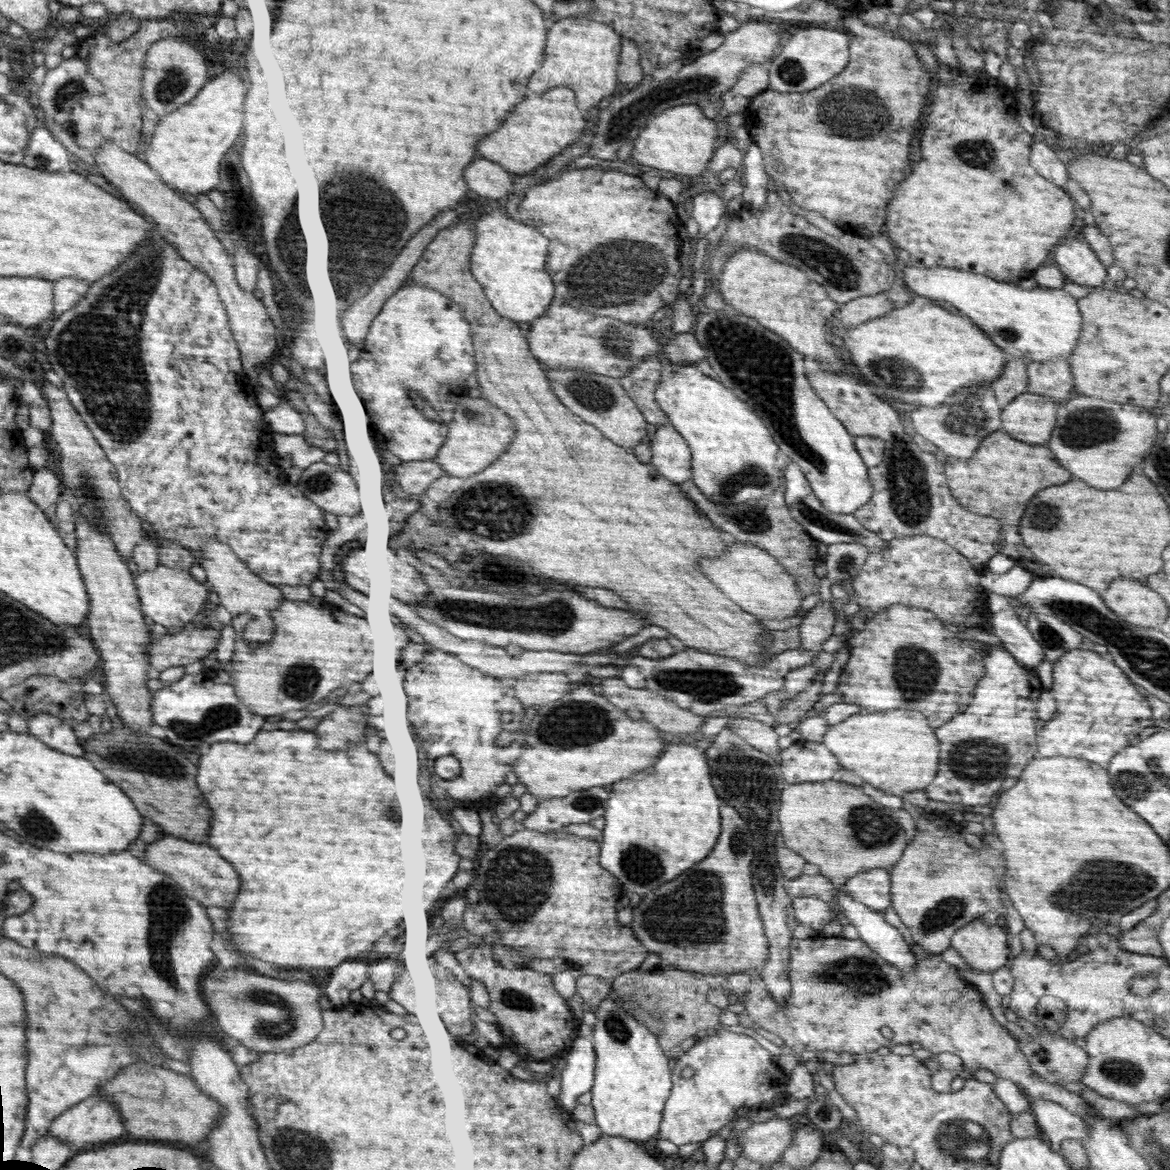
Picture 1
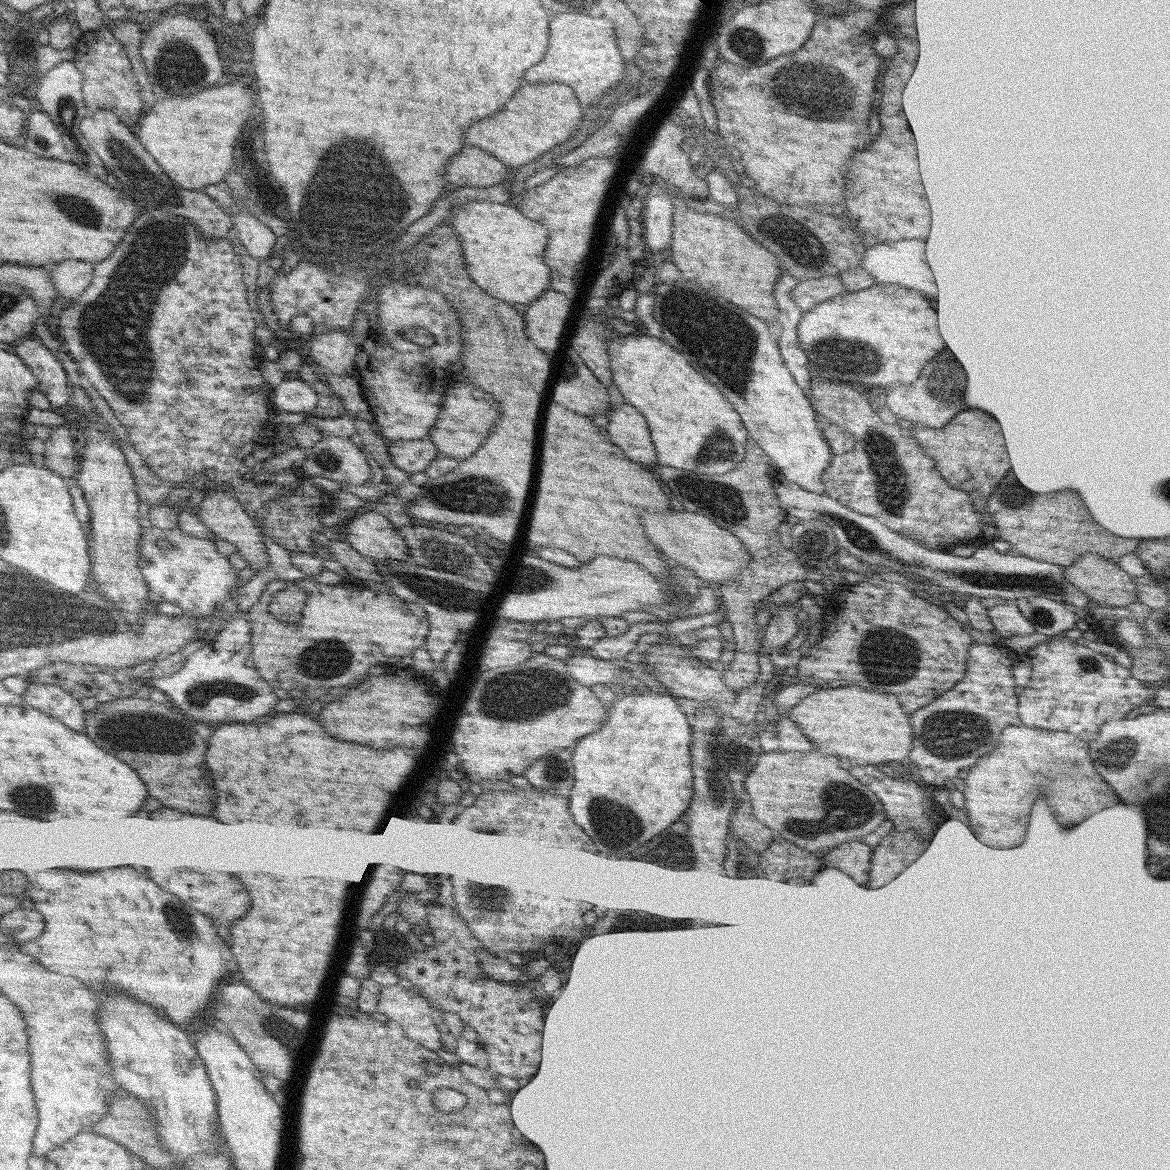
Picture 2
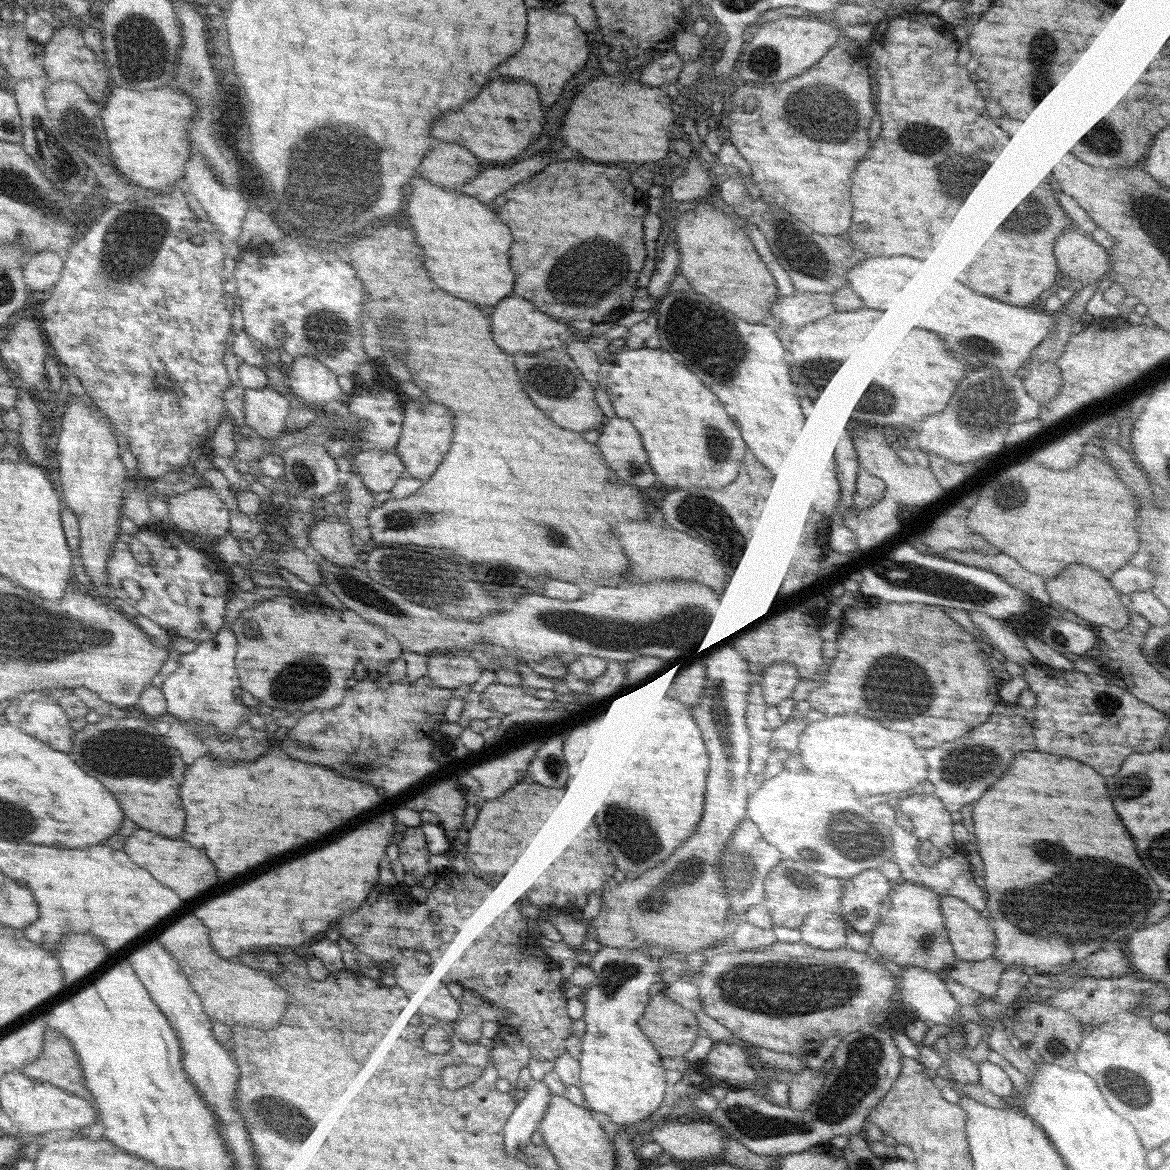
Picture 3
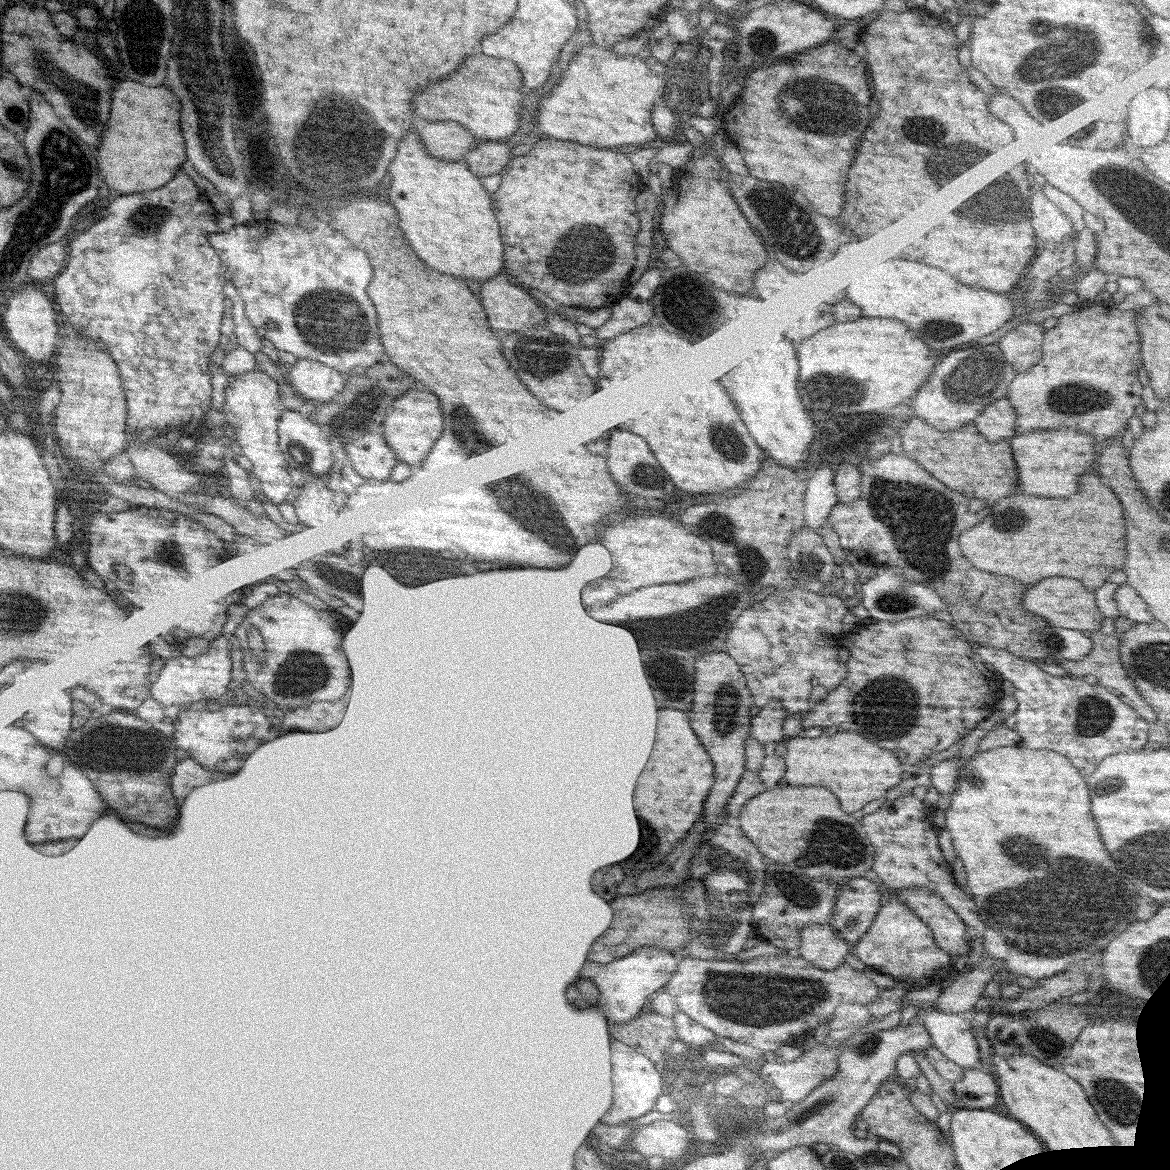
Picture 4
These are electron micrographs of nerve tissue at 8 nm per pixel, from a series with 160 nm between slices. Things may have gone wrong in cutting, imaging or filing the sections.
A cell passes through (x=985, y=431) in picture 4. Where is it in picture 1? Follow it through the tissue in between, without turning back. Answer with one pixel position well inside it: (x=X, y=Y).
(x=1032, y=418)

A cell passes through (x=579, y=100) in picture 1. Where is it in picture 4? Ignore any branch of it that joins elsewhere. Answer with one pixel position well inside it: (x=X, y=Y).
(x=547, y=20)

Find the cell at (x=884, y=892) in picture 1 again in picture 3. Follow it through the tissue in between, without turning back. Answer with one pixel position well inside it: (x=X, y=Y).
(x=860, y=907)

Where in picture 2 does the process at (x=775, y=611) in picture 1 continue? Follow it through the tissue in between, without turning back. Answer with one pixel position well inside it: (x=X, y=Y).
(x=714, y=554)

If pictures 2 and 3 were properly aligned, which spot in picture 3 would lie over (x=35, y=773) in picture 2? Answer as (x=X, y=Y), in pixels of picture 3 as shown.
(x=32, y=802)

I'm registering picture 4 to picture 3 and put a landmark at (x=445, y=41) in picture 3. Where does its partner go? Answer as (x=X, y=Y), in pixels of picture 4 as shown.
(x=439, y=26)

